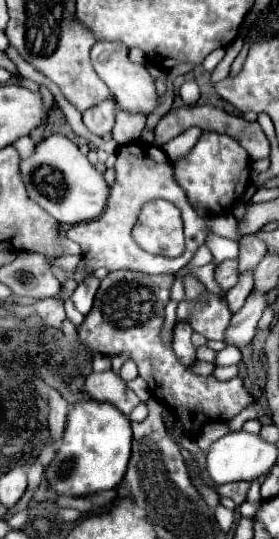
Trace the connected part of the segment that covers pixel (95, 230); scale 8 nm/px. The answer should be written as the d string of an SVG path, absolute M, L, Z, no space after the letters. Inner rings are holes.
M138 143L120 147L114 169L116 169L116 183L110 187L110 197L108 197L104 213L100 217L92 219L92 221L76 223L68 229L68 237L82 247L82 257L84 257L88 271L96 271L98 267L106 267L108 271L130 269L130 271L140 271L140 273L148 273L148 275L160 275L160 273L172 273L174 275L194 257L198 247L204 243L208 229L222 235L222 237L234 239L234 217L232 215L198 217L194 213L194 209L188 203L184 189L174 179L174 167L172 167L170 159L166 157L166 153L162 149L150 145L150 151L144 151L144 147L138 145ZM150 199L166 199L182 211L186 251L176 259L158 257L158 255L150 255L150 253L142 251L130 235L140 207Z

